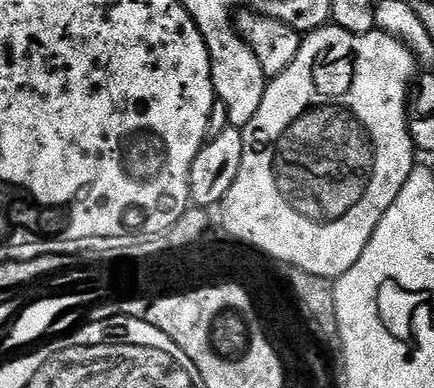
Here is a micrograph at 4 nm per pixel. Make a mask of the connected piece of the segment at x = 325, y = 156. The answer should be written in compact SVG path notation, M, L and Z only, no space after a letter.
M329 24L307 31L298 48L298 56L294 56L290 68L283 70L279 76L265 85L262 105L259 106L258 112L254 112L254 120L250 120L250 124L242 127L244 135L242 168L238 168L238 176L234 184L230 184L230 192L226 192L224 201L219 203L219 221L227 223L231 235L239 234L242 238L249 238L249 241L264 246L264 249L271 250L280 258L300 263L300 266L308 267L316 277L335 280L341 278L350 268L354 268L370 236L374 236L374 228L378 228L382 216L386 216L386 208L390 208L398 192L402 192L402 184L406 184L414 165L412 159L414 145L411 132L408 130L408 119L410 87L418 74L416 66L418 67L416 55L404 43L399 42L394 36L385 34L383 30L375 29L365 34L351 34L341 26Z

